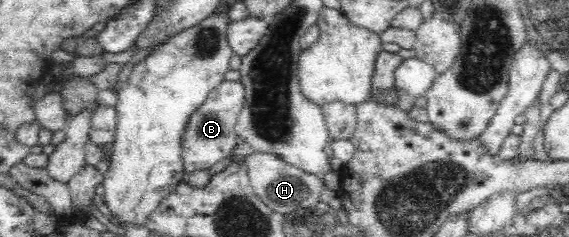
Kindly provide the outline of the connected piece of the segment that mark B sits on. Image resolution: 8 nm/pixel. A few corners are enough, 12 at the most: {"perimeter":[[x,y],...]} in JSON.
{"perimeter":[[223,80],[182,134],[185,174],[232,153],[245,102]]}

